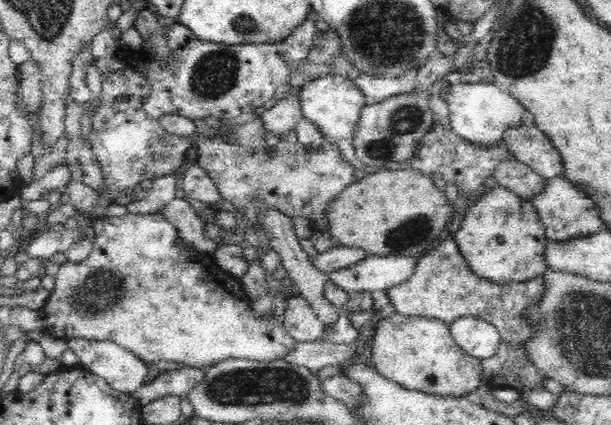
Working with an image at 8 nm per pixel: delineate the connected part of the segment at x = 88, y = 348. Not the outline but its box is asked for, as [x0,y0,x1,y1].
[67,338,150,392]

